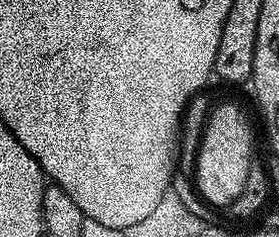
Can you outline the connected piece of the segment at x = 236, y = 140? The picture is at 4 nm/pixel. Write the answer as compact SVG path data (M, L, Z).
M225 102L217 106L209 114L205 122L205 131L201 134L201 147L197 150L197 190L213 206L232 207L235 196L243 192L243 184L247 181L247 172L251 172L251 164L255 160L253 154L253 130L249 127L249 118L233 102Z

